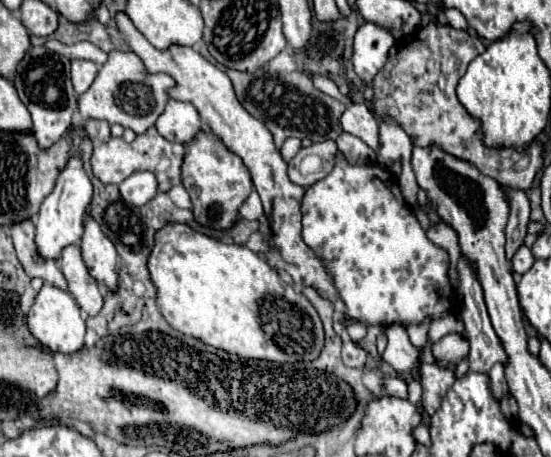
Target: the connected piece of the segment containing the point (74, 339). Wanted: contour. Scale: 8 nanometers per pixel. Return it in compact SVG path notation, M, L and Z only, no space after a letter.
M44 284L42 290L38 292L38 296L34 298L34 304L30 308L30 314L28 314L28 320L26 320L32 336L48 346L52 352L62 352L62 354L72 354L72 352L78 352L82 346L84 346L84 332L86 332L86 324L80 316L80 308L76 306L74 298L52 286L52 284Z

